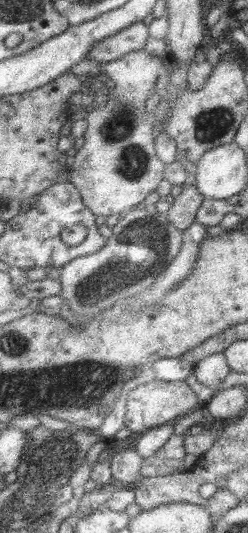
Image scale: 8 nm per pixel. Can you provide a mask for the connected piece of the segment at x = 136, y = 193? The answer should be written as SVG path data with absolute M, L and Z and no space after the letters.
M142 49L121 59L102 63L100 71L110 84L105 105L91 109L83 118L87 122L84 144L71 164L71 181L81 192L83 201L97 216L121 215L146 200L165 180L167 163L157 152L156 130L148 124L146 100L167 65L167 57L155 56Z

